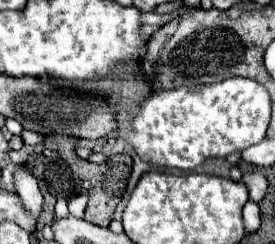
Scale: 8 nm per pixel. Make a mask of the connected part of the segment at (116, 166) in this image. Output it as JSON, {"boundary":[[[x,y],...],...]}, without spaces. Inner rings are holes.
{"boundary":[[[63,152],[63,156],[69,156],[69,160],[75,164],[75,172],[91,180],[91,190],[89,190],[89,204],[85,210],[85,220],[97,226],[107,228],[109,222],[113,220],[115,206],[119,204],[121,196],[125,194],[125,186],[131,174],[133,160],[129,154],[117,154],[109,156],[107,162],[103,164],[91,164],[87,160],[75,158],[75,152]]]}

